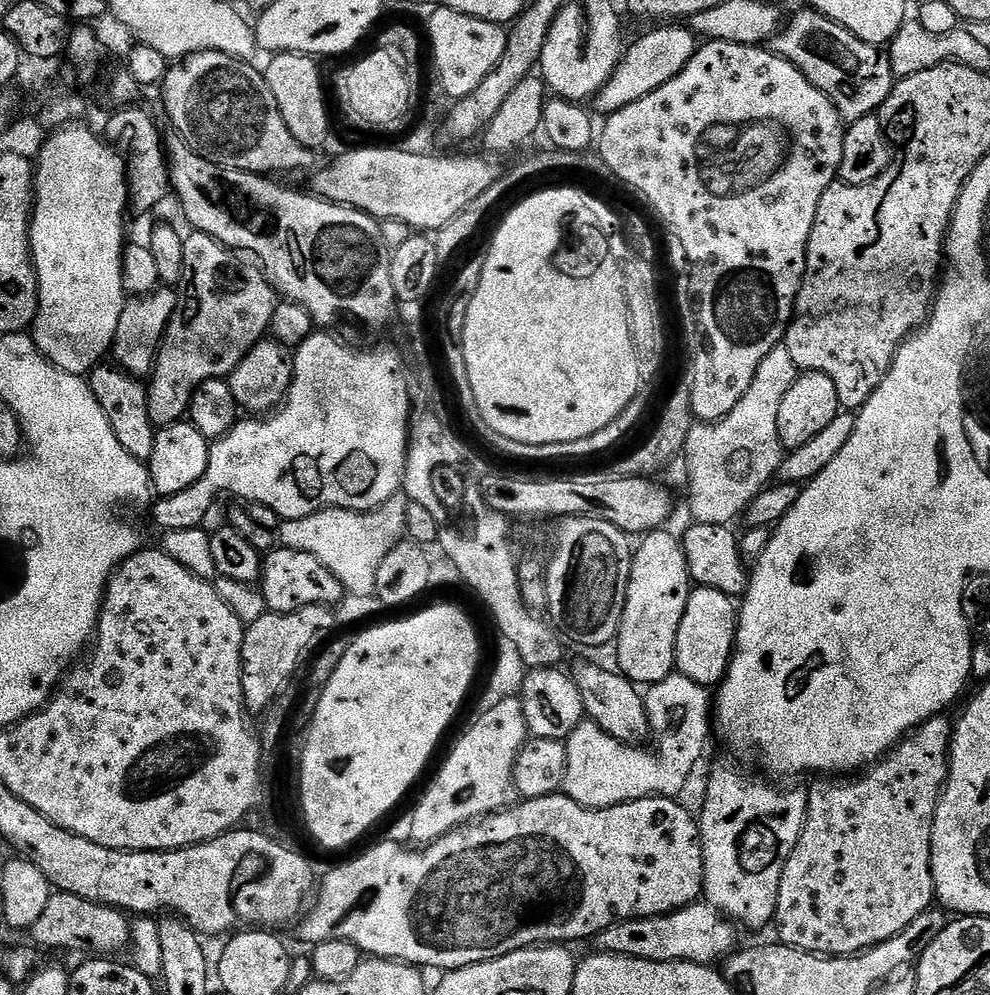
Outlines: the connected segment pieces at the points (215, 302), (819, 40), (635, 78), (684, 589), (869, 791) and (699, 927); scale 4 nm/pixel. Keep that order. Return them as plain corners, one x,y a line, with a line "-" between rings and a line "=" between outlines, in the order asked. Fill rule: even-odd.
193,231
191,235
184,242
184,273
178,285
176,309
146,384
150,418
157,426
183,421
192,405
192,396
203,380
222,380
231,376
249,348
265,339
272,327
272,315
278,303
276,289
259,267
247,268
240,264
241,257
233,249
206,234
=
807,11
796,12
789,20
787,17
786,23
770,41
771,51
789,60
798,70
802,70
807,80
818,90
822,90
826,98
830,98
832,105
840,111
841,120
851,122
879,113
880,107
884,105
894,87
892,64
887,55
877,45
862,42
853,32
846,30
838,22
826,18
821,12
=
667,23
665,26
656,26
653,32
640,36
636,41
629,43
624,49
624,57
620,59
620,65
614,70
614,74
602,86
602,90
594,98
595,111
597,113
611,114
630,106
630,102
638,102
638,98
646,98
646,94
654,94
658,86
666,86
670,78
682,74
682,70
696,54
698,37
691,28
674,26
675,23
=
668,530
649,532
632,553
630,582
626,590
626,606
614,641
619,671
637,686
651,686
673,675
676,666
678,626
694,587
688,574
684,545
=
948,714
931,716
917,728
912,729
896,747
892,748
867,770
861,771
855,778
844,778
839,784
836,778
820,778
813,788
807,789
808,813
802,826
802,834
798,838
798,846
794,846
794,854
786,862
782,870
782,882
778,886
778,906
774,929
779,943
788,948
800,948
804,952
815,952
818,956
855,956
867,948
878,946
906,930
914,918
933,907
936,900
934,878
932,877
932,831
934,830
934,814
940,801
940,793
948,783
948,756
952,752
952,734
954,731
953,717
=
706,902
687,904
665,916
644,916
640,920
620,920
614,926
602,930
594,938
596,952
608,952
612,956
629,956
650,962
690,962
715,965
737,951
737,925
723,917

